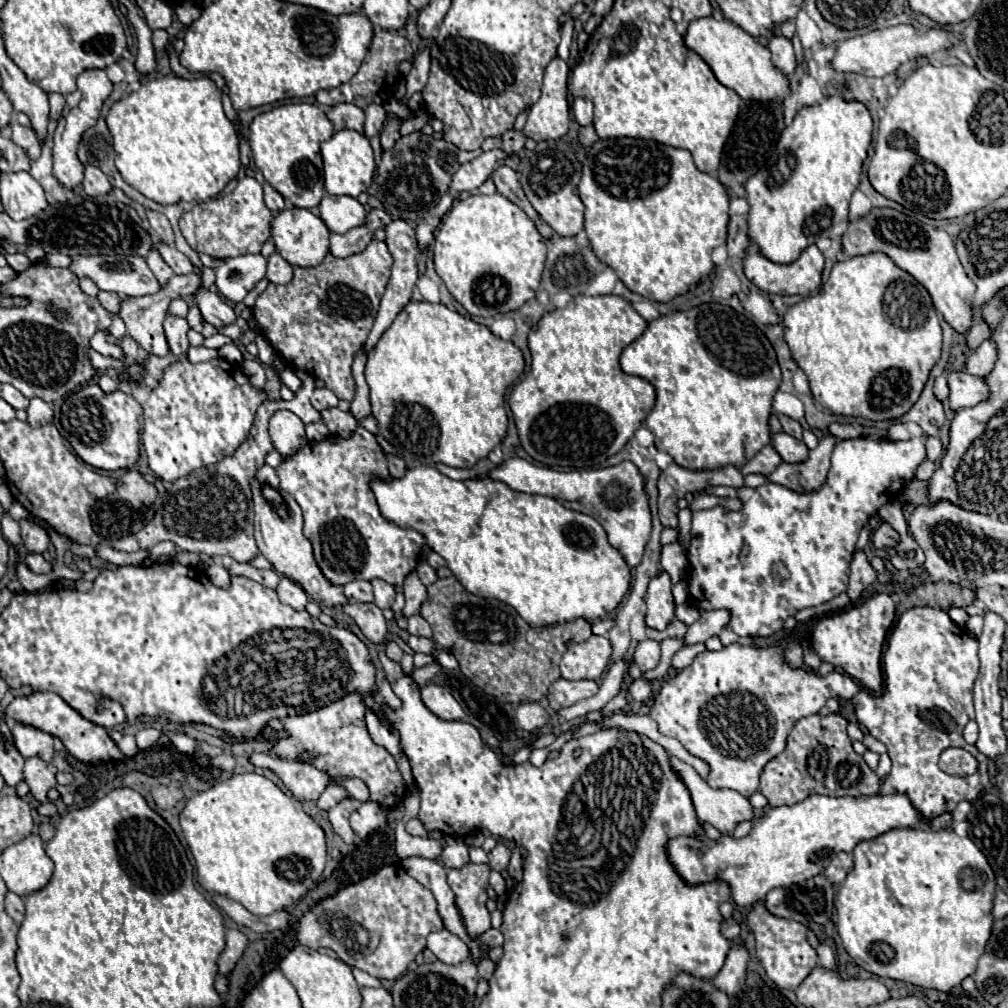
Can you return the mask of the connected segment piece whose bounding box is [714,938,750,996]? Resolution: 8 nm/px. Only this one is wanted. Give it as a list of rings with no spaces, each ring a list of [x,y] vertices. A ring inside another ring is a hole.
[[[738,938],[738,940],[732,940],[732,946],[730,946],[730,952],[726,956],[726,962],[722,966],[722,970],[716,974],[714,978],[714,984],[728,992],[730,996],[734,996],[736,992],[742,990],[744,982],[746,982],[746,966],[748,966],[748,960],[750,960],[750,954],[744,946],[744,940]]]

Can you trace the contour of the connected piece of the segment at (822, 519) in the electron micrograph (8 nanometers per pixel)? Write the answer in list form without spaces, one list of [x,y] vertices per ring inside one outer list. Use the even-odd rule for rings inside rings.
[[[856,438],[856,440],[842,440],[840,444],[834,446],[834,452],[832,452],[832,466],[830,466],[830,472],[828,472],[828,480],[826,484],[818,490],[818,492],[810,492],[810,494],[796,494],[794,490],[788,490],[780,484],[764,484],[760,488],[742,488],[738,490],[738,498],[742,500],[742,510],[736,514],[736,512],[730,512],[722,506],[716,506],[712,510],[698,510],[692,514],[692,542],[690,542],[690,576],[688,576],[688,594],[690,594],[690,600],[694,602],[694,606],[698,610],[716,610],[716,608],[726,608],[732,612],[730,616],[730,624],[728,628],[734,630],[738,636],[756,636],[756,634],[764,634],[764,636],[770,636],[774,632],[778,632],[786,618],[794,616],[798,610],[802,608],[808,608],[808,606],[820,606],[828,600],[832,600],[834,596],[838,596],[840,592],[846,592],[846,586],[848,586],[848,566],[850,566],[850,560],[852,560],[852,552],[854,552],[854,544],[856,544],[856,538],[860,534],[860,530],[864,528],[864,524],[868,522],[870,516],[874,516],[886,502],[890,502],[890,498],[896,494],[902,492],[902,488],[906,486],[906,482],[914,476],[914,470],[920,462],[926,460],[926,450],[924,450],[924,442],[926,438],[910,438],[908,442],[896,442],[896,440],[886,440],[886,442],[874,442],[870,438]]]

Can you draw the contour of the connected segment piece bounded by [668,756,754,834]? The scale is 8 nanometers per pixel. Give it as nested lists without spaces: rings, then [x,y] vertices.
[[[668,756],[670,758],[670,766],[674,770],[674,774],[684,782],[684,786],[688,788],[690,796],[692,796],[692,804],[694,804],[694,810],[696,810],[696,816],[698,820],[704,820],[704,822],[710,822],[714,828],[718,828],[722,834],[732,834],[732,830],[736,828],[738,822],[742,820],[752,820],[754,818],[754,812],[752,812],[752,806],[748,802],[748,798],[744,798],[742,794],[734,792],[734,790],[728,790],[728,788],[710,788],[706,784],[706,780],[692,768],[688,766],[686,762],[678,760],[676,756]]]

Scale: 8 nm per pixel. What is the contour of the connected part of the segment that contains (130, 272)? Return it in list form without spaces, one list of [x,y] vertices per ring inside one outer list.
[[[76,256],[72,258],[70,266],[80,278],[92,278],[100,290],[116,292],[118,296],[146,296],[146,294],[156,294],[160,290],[158,280],[154,278],[152,270],[148,268],[146,260],[140,256]]]

